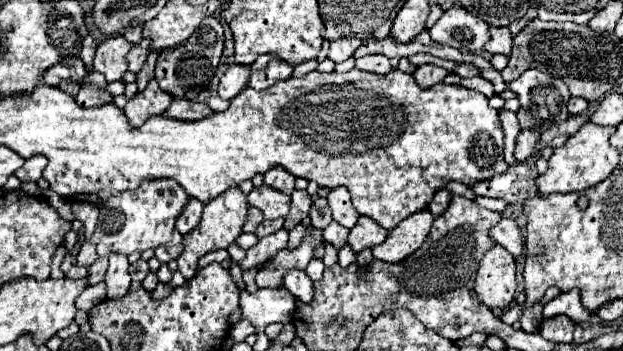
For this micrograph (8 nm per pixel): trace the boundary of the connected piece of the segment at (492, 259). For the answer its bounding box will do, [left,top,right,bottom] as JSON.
[474,244,516,308]

